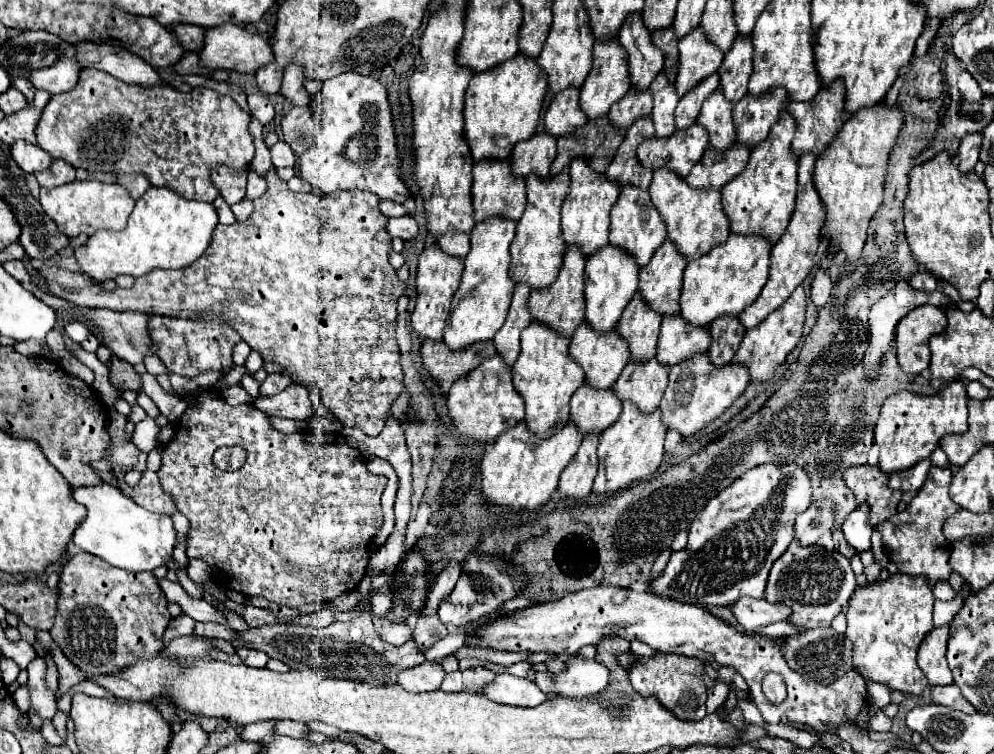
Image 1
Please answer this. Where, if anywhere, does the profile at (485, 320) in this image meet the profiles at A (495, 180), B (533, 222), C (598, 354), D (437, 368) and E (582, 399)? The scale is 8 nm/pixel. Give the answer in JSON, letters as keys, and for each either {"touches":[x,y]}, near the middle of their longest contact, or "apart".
{"A":{"touches":[497,217]},"B":{"touches":[509,255]},"C":"apart","D":{"touches":[466,347]},"E":"apart"}

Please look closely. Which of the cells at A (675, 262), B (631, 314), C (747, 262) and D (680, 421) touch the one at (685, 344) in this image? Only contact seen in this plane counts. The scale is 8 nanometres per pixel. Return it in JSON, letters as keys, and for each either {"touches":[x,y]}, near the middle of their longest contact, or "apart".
{"A":{"touches":[670,315]},"B":{"touches":[657,337]},"C":{"touches":[690,323]},"D":{"touches":[688,358]}}

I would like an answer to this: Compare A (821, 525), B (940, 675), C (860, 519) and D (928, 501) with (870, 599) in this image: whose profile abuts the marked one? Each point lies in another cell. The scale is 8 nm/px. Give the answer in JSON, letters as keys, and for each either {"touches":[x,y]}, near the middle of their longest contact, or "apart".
{"A":"apart","B":{"touches":[918,663]},"C":"apart","D":{"touches":[918,576]}}

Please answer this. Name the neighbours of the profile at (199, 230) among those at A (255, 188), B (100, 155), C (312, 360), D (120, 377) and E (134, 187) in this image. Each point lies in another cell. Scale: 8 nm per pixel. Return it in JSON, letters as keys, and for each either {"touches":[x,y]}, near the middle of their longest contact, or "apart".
{"A":"apart","B":{"touches":[181,194]},"C":{"touches":[187,266]},"D":"apart","E":{"touches":[144,193]}}

